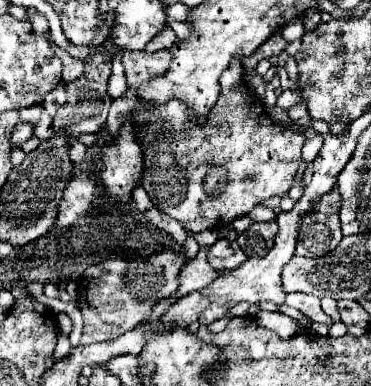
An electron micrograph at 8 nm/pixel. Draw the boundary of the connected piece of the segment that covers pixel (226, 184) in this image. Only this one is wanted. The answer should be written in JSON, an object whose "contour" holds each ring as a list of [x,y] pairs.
{"contour":[[[121,50],[121,60],[129,88],[123,96],[113,98],[105,128],[111,136],[119,136],[123,124],[131,122],[135,126],[145,164],[141,184],[153,204],[181,222],[187,232],[199,234],[203,230],[229,226],[263,200],[289,192],[301,166],[305,134],[269,120],[263,102],[249,96],[243,80],[245,68],[239,60],[231,62],[221,74],[221,94],[205,124],[193,120],[191,108],[185,102],[169,100],[155,106],[137,94],[139,84],[151,82],[167,72],[171,64],[169,50],[153,54],[145,50]]]}

